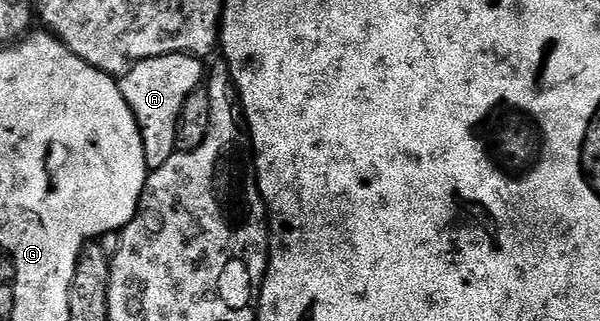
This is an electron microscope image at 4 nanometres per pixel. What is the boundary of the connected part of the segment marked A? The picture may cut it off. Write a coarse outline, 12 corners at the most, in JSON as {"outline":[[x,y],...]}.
{"outline":[[187,53],[144,59],[120,78],[147,170],[177,150],[184,99],[203,84]]}

